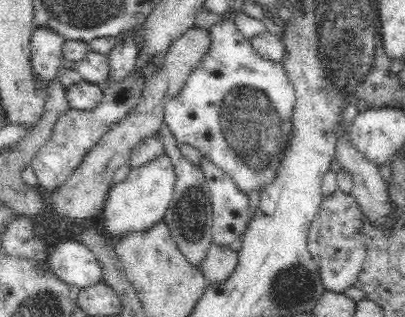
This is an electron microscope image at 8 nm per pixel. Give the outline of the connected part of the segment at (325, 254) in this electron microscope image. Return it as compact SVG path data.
M340 188L334 191L330 196L321 198L321 204L318 213L310 222L307 233L307 248L310 252L312 261L317 265L323 286L328 291L343 292L344 289L352 287L358 281L358 273L362 269L364 257L366 257L365 237L362 234L363 211L359 207L359 203L351 193L343 192Z

